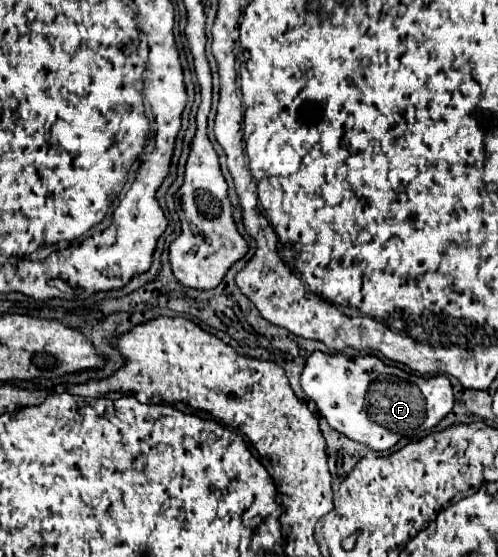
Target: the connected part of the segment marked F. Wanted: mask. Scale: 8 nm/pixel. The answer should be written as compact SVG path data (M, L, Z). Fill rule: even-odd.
M314 351L302 373L302 389L318 405L320 415L342 435L368 445L374 451L394 447L400 439L420 439L444 419L454 405L452 385L448 377L418 377L382 363L376 355L348 357L342 353ZM388 375L402 379L400 383L388 381Z

